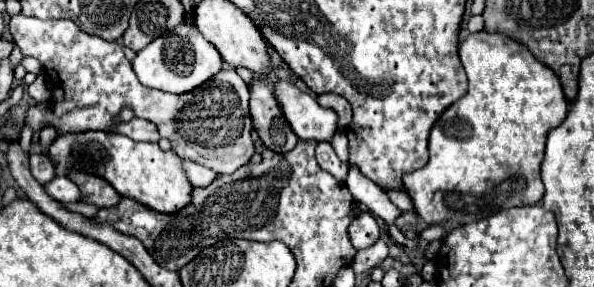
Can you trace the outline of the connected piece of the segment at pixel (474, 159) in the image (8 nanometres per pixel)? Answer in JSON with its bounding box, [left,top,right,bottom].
[403,31,567,223]

